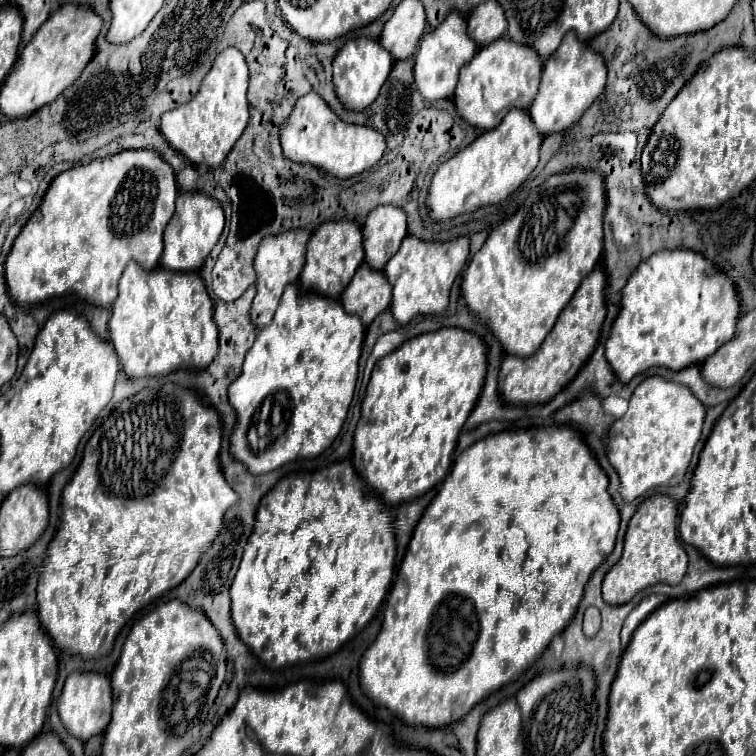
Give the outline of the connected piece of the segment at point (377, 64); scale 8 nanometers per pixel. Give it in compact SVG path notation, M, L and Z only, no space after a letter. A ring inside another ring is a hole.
M358 37L344 43L344 47L334 57L334 87L336 95L344 101L346 109L364 109L368 107L376 97L380 87L384 85L390 69L392 69L394 57L380 45L378 39L370 37Z

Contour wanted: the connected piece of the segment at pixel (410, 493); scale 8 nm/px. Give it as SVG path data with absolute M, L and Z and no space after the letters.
M444 327L434 333L412 337L376 363L366 387L362 417L354 433L352 463L386 503L396 505L412 501L428 493L436 483L444 481L452 465L452 453L456 449L458 433L478 401L478 395L484 387L486 371L488 349L482 339L476 333L456 327Z

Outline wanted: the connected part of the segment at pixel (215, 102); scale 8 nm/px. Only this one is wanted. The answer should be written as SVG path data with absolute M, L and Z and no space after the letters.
M234 47L220 51L210 71L202 79L196 97L190 103L180 105L178 109L172 109L162 115L160 125L162 135L166 137L172 149L188 157L194 165L204 163L208 167L218 167L232 151L232 147L236 145L238 137L242 135L248 123L246 89L248 89L248 67L244 55Z

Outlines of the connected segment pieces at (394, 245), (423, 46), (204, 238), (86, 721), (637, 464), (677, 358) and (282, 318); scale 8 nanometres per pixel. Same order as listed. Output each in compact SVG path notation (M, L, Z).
M396 205L376 207L364 221L364 251L366 263L372 269L384 269L388 259L398 251L402 239L408 235L406 213Z
M450 11L434 31L422 37L420 47L414 55L414 87L418 89L422 99L430 103L450 99L458 81L458 69L476 55L476 49L478 45L468 37L466 31L466 17L458 11Z
M182 191L176 199L176 215L164 231L164 253L162 267L172 271L198 271L214 245L218 243L224 229L224 209L222 205L202 191Z
M94 671L70 673L58 701L58 713L68 733L80 741L88 741L90 737L104 733L112 713L112 687L108 675L94 673Z
M648 377L636 387L628 411L612 425L606 439L608 459L618 471L624 501L634 501L652 487L674 485L684 479L702 433L704 415L704 405L684 385L662 377Z
M662 249L658 253L654 253L650 259L642 261L638 265L638 269L632 273L632 277L628 279L626 287L622 289L622 309L618 313L618 319L614 321L614 327L612 327L612 337L608 339L608 345L606 345L606 361L610 363L612 371L616 373L616 377L620 377L620 381L628 383L632 377L636 377L638 373L650 369L650 367L666 367L666 369L672 369L672 371L680 371L684 367L690 367L690 365L700 365L706 357L710 357L722 343L730 341L734 337L734 331L736 331L736 321L740 317L740 299L738 299L738 293L736 293L736 287L734 287L734 281L724 273L724 271L716 271L716 267L702 255L702 253L696 253L696 251L690 251L690 249Z
M298 283L284 289L274 321L260 329L248 351L240 377L230 385L230 405L238 413L238 429L232 433L230 453L252 473L268 473L300 457L316 457L338 437L358 379L358 359L364 341L360 317L346 313L340 301L300 291Z

